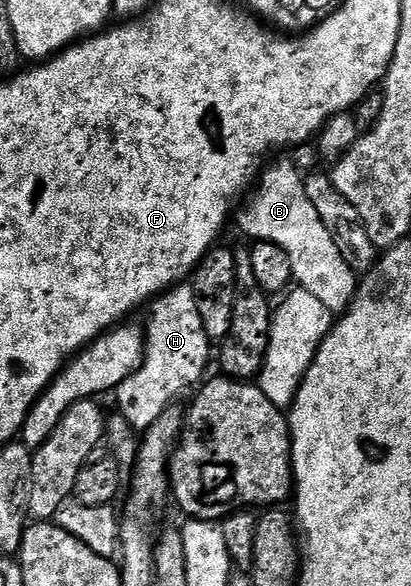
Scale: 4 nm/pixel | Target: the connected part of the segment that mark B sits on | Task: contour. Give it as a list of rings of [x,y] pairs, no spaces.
[[[278,163],[275,167],[269,167],[261,172],[249,196],[250,204],[239,215],[237,212],[236,223],[238,219],[239,229],[250,238],[250,241],[280,245],[280,249],[288,253],[288,261],[292,261],[294,283],[301,290],[312,293],[312,297],[318,298],[324,304],[324,309],[328,309],[331,313],[345,313],[360,290],[359,276],[350,268],[348,261],[340,257],[340,249],[336,249],[336,241],[332,241],[332,233],[328,233],[324,221],[320,221],[320,213],[316,213],[316,205],[312,205],[312,201],[308,198],[304,175],[301,175],[290,163]]]

